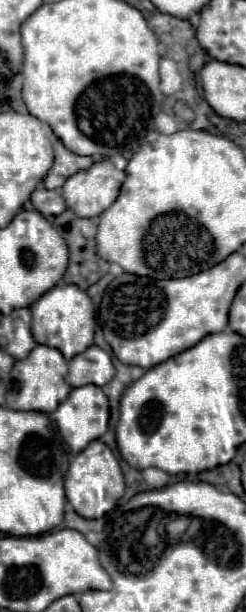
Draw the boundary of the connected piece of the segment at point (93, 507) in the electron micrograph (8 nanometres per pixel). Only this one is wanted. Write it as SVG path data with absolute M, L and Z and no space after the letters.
M91 441L83 453L75 457L75 461L69 465L69 471L65 475L65 493L67 501L73 505L73 509L85 517L85 519L99 519L107 511L111 511L117 503L117 499L123 497L125 493L125 481L121 467L111 453L111 449L103 441Z

